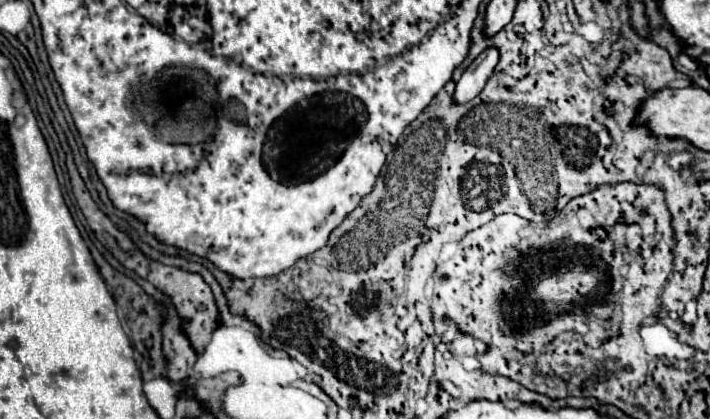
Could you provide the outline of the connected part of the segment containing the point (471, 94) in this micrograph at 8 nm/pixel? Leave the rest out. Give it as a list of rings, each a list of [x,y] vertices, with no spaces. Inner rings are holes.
[[[488,47],[484,49],[472,63],[470,67],[464,71],[462,79],[456,83],[456,91],[454,91],[454,101],[456,103],[466,103],[470,99],[474,99],[486,85],[486,81],[490,79],[490,75],[494,73],[496,65],[498,65],[500,53],[496,51],[496,47]]]

